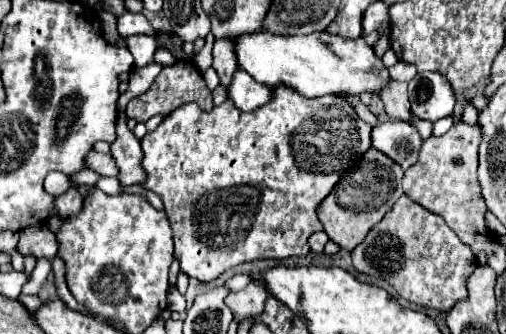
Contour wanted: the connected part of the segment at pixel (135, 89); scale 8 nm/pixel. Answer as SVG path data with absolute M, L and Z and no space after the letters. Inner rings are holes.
M150 63L150 65L146 65L146 67L132 69L130 81L128 81L128 89L126 89L126 93L122 93L120 99L118 99L118 109L120 109L120 113L126 109L126 103L128 103L130 99L142 95L142 93L152 85L154 77L156 77L160 71L162 71L162 65L158 65L158 63Z

